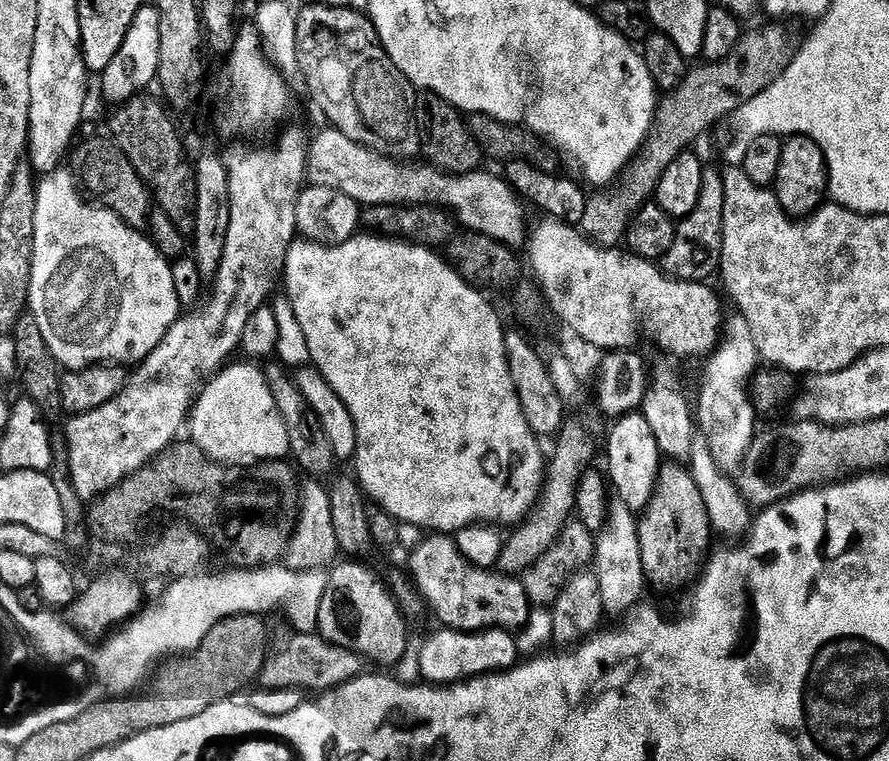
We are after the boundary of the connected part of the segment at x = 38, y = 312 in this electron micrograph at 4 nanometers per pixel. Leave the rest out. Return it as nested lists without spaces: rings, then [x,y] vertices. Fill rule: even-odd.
[[[61,166],[56,171],[47,173],[39,181],[36,190],[36,213],[34,214],[34,254],[32,255],[32,273],[28,291],[30,314],[38,322],[38,330],[42,330],[42,338],[46,338],[46,346],[50,346],[50,354],[56,359],[57,365],[65,369],[87,368],[105,362],[124,362],[120,360],[139,362],[160,345],[162,338],[166,338],[170,326],[174,326],[174,322],[182,315],[182,307],[175,289],[176,273],[170,260],[159,252],[156,245],[143,231],[128,227],[126,221],[115,216],[109,208],[101,208],[95,202],[84,204],[83,199],[85,200],[85,197],[78,191],[78,181],[67,167]]]

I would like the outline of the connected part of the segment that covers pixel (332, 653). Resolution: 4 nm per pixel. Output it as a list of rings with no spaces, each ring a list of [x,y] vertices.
[[[319,634],[293,635],[293,640],[281,652],[273,651],[264,662],[258,680],[265,688],[298,688],[312,694],[323,694],[363,673],[363,657],[342,646],[334,646]]]

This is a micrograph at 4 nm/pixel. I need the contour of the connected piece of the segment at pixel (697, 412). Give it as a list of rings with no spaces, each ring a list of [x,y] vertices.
[[[732,314],[729,320],[727,317],[723,321],[718,346],[712,349],[703,364],[704,381],[700,384],[700,397],[694,400],[694,424],[699,439],[706,441],[710,454],[720,456],[720,460],[724,460],[724,456],[744,456],[758,431],[758,413],[748,385],[758,371],[758,357],[754,334],[750,334],[744,316]]]

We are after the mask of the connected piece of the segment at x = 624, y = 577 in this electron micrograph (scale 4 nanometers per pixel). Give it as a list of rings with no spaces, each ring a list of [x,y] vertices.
[[[616,498],[613,504],[611,501],[607,505],[606,519],[595,537],[595,547],[594,571],[600,579],[605,613],[609,617],[623,617],[641,599],[640,594],[646,589],[642,550],[638,542],[638,516],[628,509],[626,502]]]

